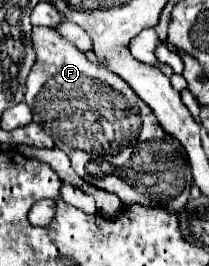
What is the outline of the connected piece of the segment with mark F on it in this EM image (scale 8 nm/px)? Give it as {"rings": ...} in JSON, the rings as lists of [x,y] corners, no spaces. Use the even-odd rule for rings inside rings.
{"rings":[[[34,27],[32,43],[36,49],[36,61],[26,81],[24,101],[32,109],[34,121],[40,123],[44,131],[54,139],[54,145],[70,157],[72,169],[90,185],[108,193],[116,193],[124,207],[138,203],[144,207],[164,207],[180,211],[190,197],[190,165],[184,157],[184,149],[180,149],[180,143],[162,131],[152,109],[132,91],[132,87],[122,77],[90,63],[84,53],[76,51],[64,37],[60,37],[52,29]]]}

